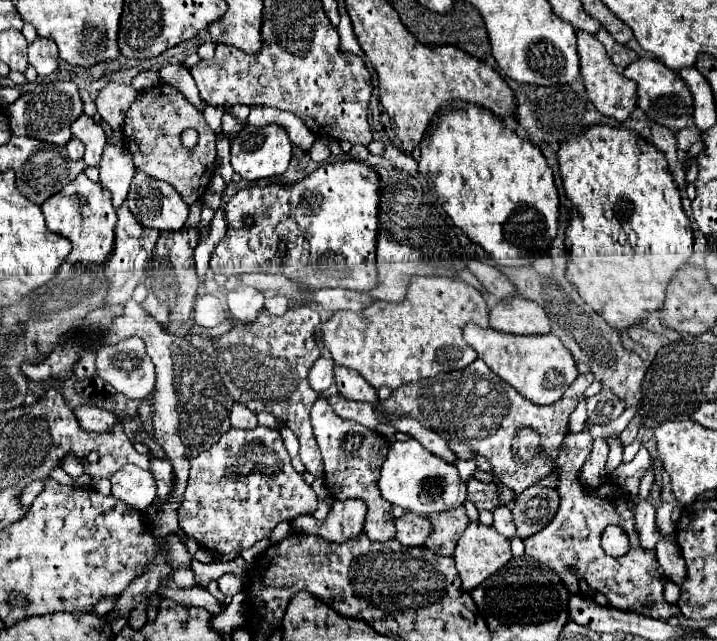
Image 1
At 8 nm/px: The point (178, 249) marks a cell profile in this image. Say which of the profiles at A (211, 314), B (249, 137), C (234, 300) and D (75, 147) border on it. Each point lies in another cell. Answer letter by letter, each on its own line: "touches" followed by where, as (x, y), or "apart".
A: touches (193, 304)
B: apart
C: apart
D: apart

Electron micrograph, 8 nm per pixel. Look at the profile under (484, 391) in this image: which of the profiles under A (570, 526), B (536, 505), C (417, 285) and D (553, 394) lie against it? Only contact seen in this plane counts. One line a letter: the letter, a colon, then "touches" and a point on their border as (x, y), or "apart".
A: touches (560, 445)
B: touches (526, 487)
C: touches (435, 375)
D: touches (518, 391)

